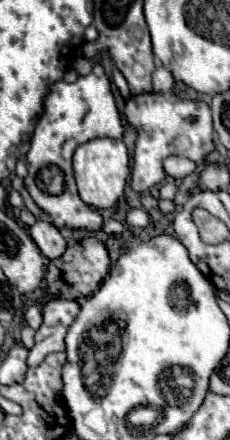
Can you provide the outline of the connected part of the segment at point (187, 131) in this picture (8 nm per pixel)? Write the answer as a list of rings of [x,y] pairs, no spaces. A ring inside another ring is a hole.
[[[140,94],[132,96],[124,108],[126,122],[138,132],[136,150],[134,150],[134,170],[132,170],[132,188],[136,192],[150,190],[154,184],[160,184],[166,178],[162,160],[170,154],[190,158],[194,162],[204,160],[214,150],[214,130],[212,114],[206,102],[180,100],[166,94]]]

